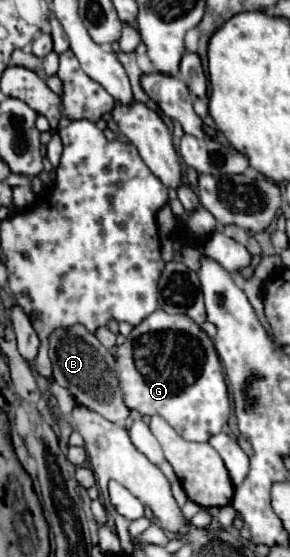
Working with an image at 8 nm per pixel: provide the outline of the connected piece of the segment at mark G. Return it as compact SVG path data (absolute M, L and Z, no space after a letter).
M155 310L117 348L117 378L125 404L141 414L159 414L185 440L207 442L229 420L231 402L213 340L189 316Z

